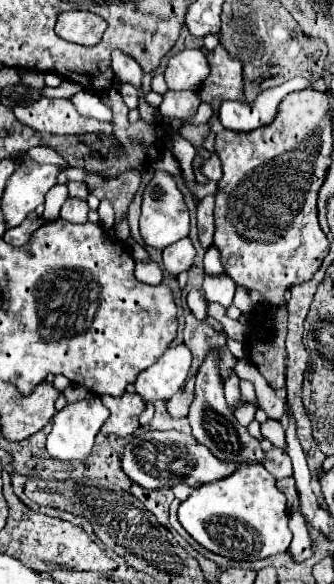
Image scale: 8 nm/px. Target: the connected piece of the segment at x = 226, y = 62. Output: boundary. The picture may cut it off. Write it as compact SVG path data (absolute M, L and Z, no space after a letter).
M217 45L217 49L215 49L213 53L207 53L205 49L203 49L203 53L207 55L207 61L209 61L211 73L209 73L209 77L203 81L203 85L197 89L197 93L199 93L201 101L205 101L205 103L209 103L209 105L213 107L213 111L215 111L213 119L217 119L217 111L219 111L221 101L225 101L225 99L243 99L241 63L239 63L237 57L231 57L231 55L223 49L223 45Z

